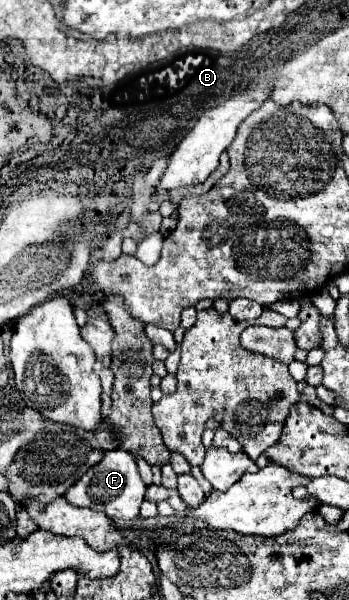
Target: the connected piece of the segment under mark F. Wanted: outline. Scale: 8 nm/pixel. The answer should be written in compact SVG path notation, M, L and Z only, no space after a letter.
M109 450L99 464L95 464L87 474L83 474L67 492L65 500L79 508L91 508L97 512L107 514L113 520L133 520L139 516L141 502L145 498L145 482L139 476L137 464L133 454L127 450Z

